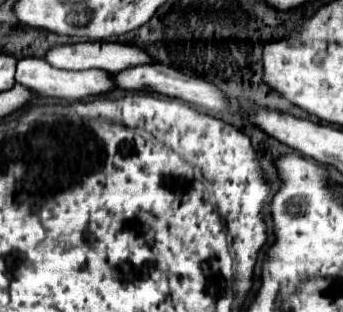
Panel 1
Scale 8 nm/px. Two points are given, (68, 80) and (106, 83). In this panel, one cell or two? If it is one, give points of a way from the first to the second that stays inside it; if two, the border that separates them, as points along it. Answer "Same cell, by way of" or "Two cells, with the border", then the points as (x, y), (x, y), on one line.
Same cell, by way of (86, 82)

